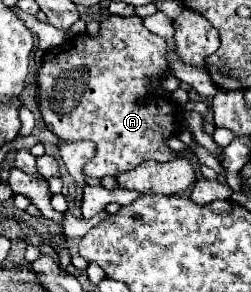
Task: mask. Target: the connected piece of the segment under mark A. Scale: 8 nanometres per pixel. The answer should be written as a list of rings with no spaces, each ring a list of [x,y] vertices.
[[[108,16],[100,22],[100,32],[98,34],[76,34],[72,38],[68,38],[70,42],[66,44],[60,44],[48,52],[44,52],[44,58],[42,58],[42,66],[38,70],[38,108],[40,108],[40,114],[42,114],[42,120],[46,122],[48,130],[52,130],[56,136],[60,136],[62,140],[92,140],[96,142],[96,156],[86,164],[84,168],[84,174],[90,176],[90,178],[104,178],[104,176],[118,176],[122,172],[128,172],[128,170],[134,170],[138,164],[146,162],[146,160],[154,160],[154,162],[170,162],[174,160],[178,154],[168,146],[168,140],[182,128],[182,122],[184,122],[184,116],[182,116],[182,108],[172,100],[172,98],[164,98],[160,96],[154,86],[152,86],[152,78],[164,78],[166,72],[170,70],[170,62],[168,62],[168,42],[166,38],[158,36],[158,34],[152,34],[150,30],[144,28],[142,24],[142,18],[138,16],[128,16],[128,18],[122,18],[122,16]]]

